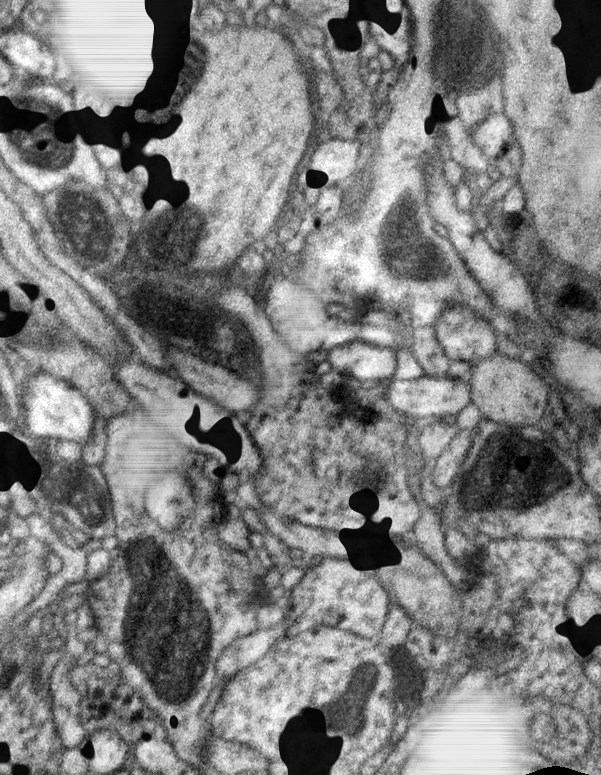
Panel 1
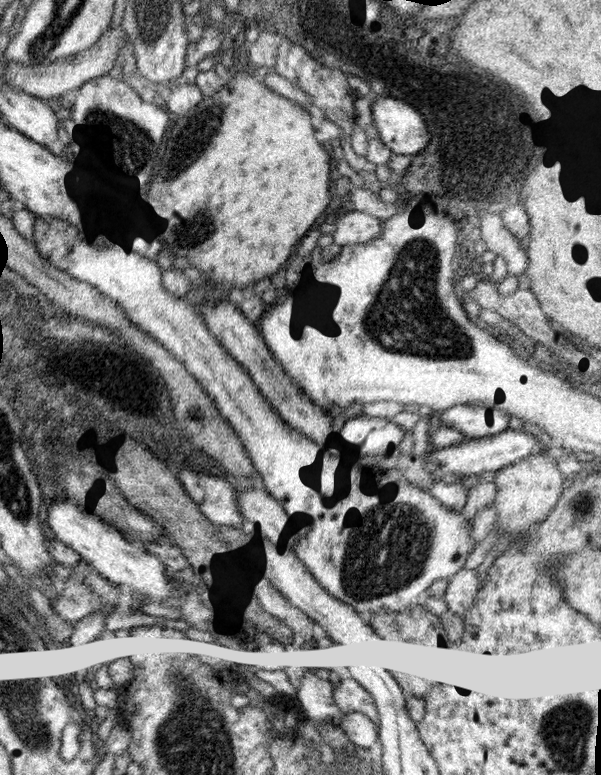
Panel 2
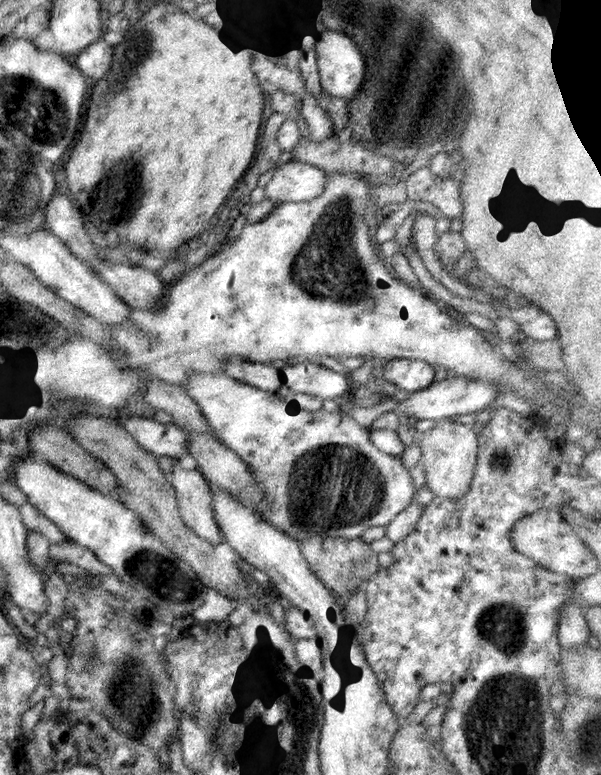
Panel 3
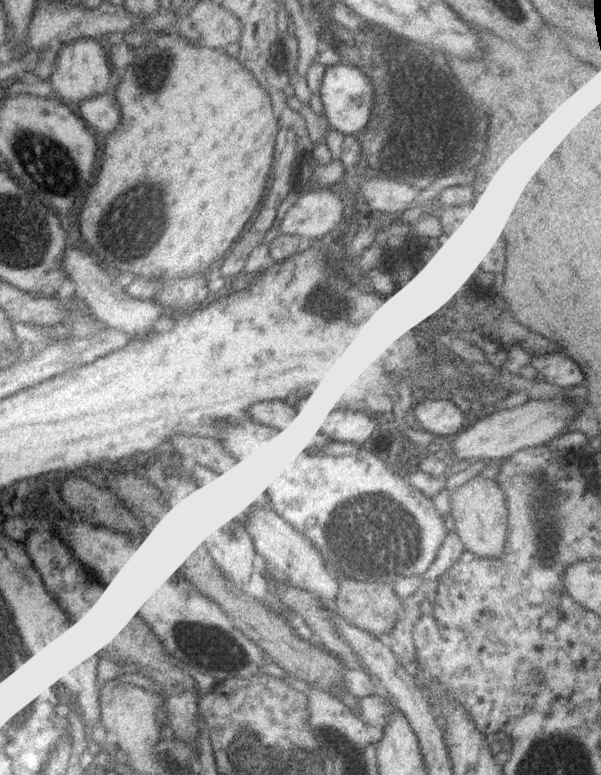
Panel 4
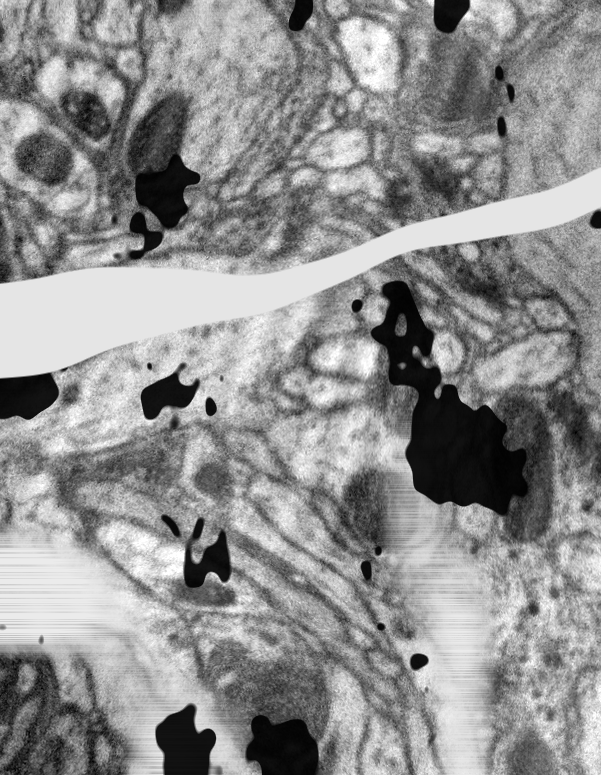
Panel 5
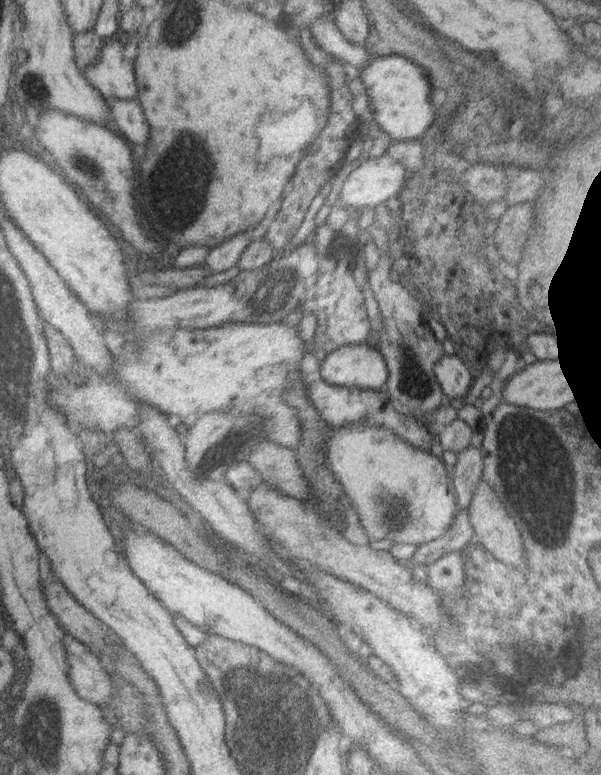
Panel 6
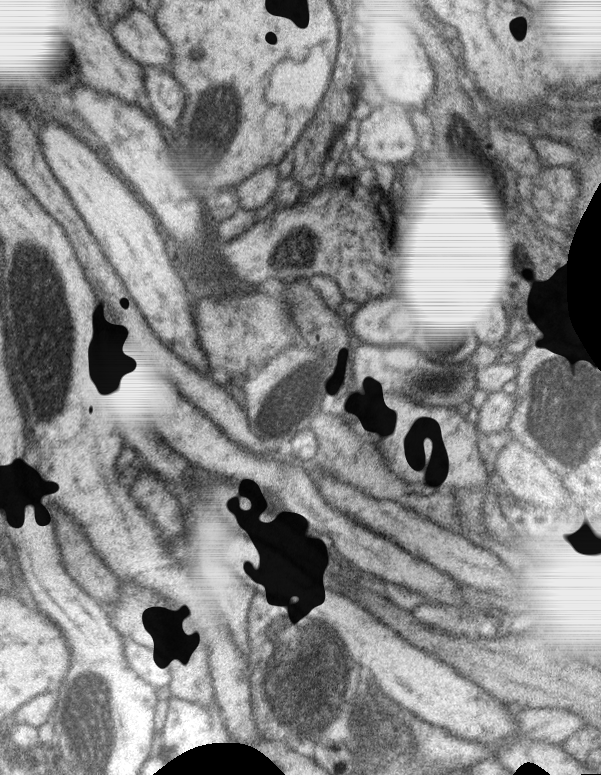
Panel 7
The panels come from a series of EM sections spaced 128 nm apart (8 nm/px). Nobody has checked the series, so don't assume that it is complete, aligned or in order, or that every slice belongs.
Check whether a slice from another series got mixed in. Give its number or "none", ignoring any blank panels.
none

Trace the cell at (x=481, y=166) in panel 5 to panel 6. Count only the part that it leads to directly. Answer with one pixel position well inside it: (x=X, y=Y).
(x=511, y=233)

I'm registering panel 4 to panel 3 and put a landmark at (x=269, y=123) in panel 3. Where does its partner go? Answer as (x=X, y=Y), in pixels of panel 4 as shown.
(x=275, y=159)

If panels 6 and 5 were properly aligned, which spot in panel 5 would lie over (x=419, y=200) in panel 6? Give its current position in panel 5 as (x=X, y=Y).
(x=411, y=161)

